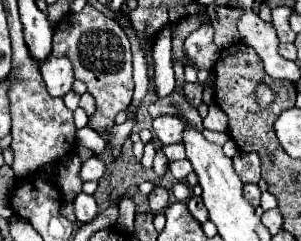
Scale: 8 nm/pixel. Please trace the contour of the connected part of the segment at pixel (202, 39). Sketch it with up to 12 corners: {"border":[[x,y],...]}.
{"border":[[212,24],[186,38],[186,82],[196,82],[196,66],[210,70],[220,58]]}

